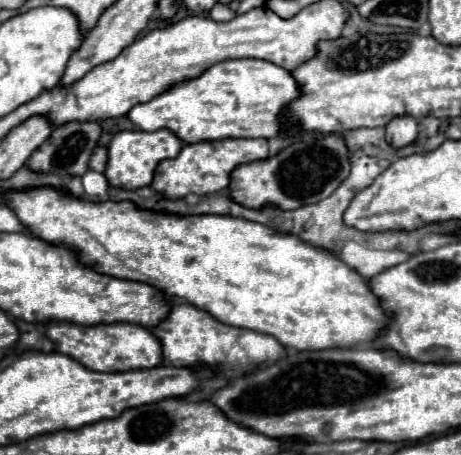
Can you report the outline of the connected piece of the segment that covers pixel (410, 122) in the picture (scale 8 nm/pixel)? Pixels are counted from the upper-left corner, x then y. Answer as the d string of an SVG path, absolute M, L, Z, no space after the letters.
M396 117L386 125L386 141L394 149L412 145L416 137L418 137L418 129L416 129L416 119L412 117Z

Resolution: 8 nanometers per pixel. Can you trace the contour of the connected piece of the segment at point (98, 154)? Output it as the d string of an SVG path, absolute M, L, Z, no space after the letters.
M96 147L94 153L92 153L92 159L90 159L90 169L98 171L98 173L104 173L106 161L108 161L108 151L106 151L106 147Z

